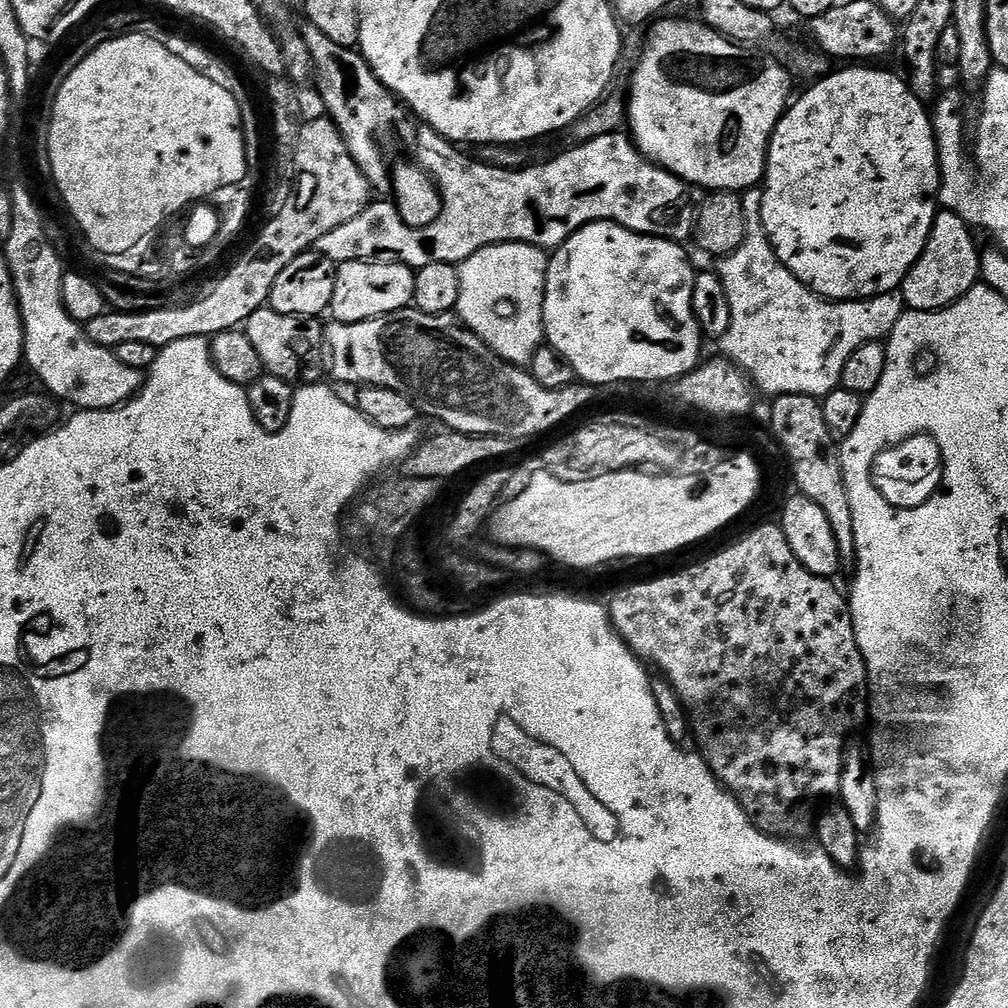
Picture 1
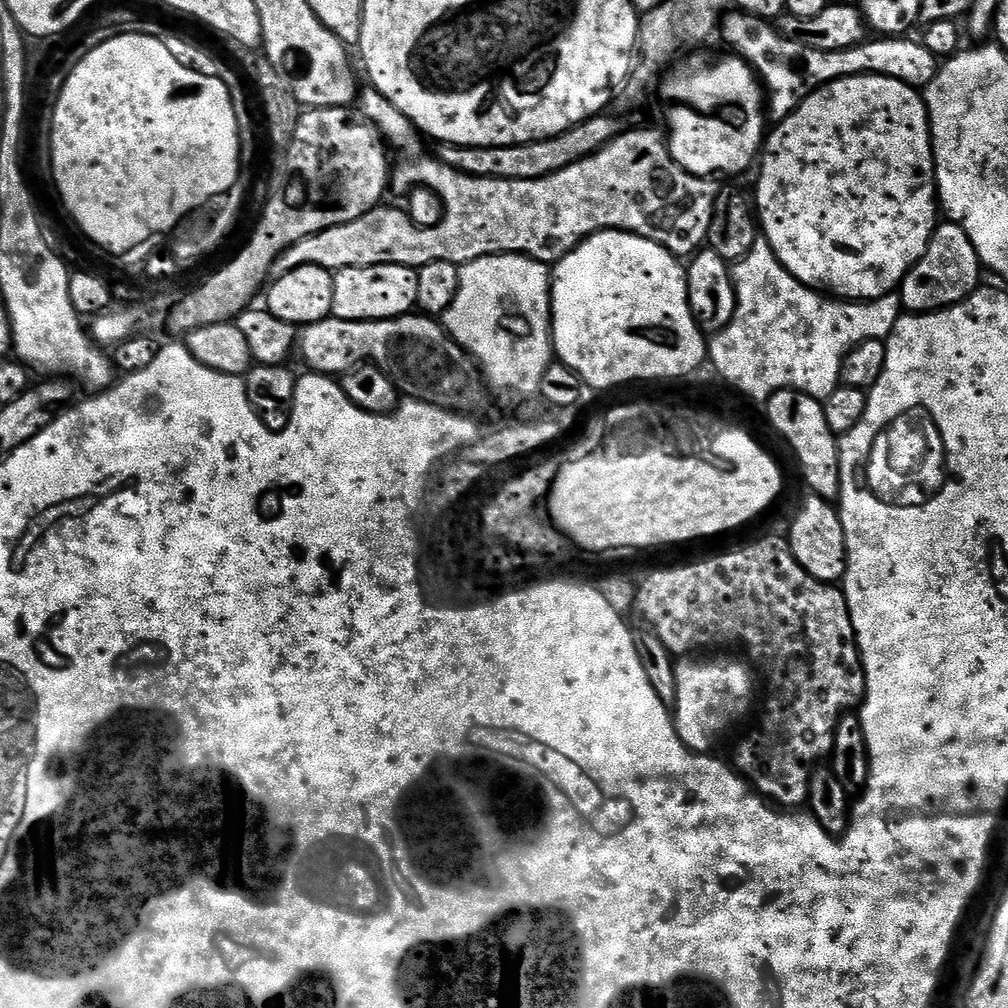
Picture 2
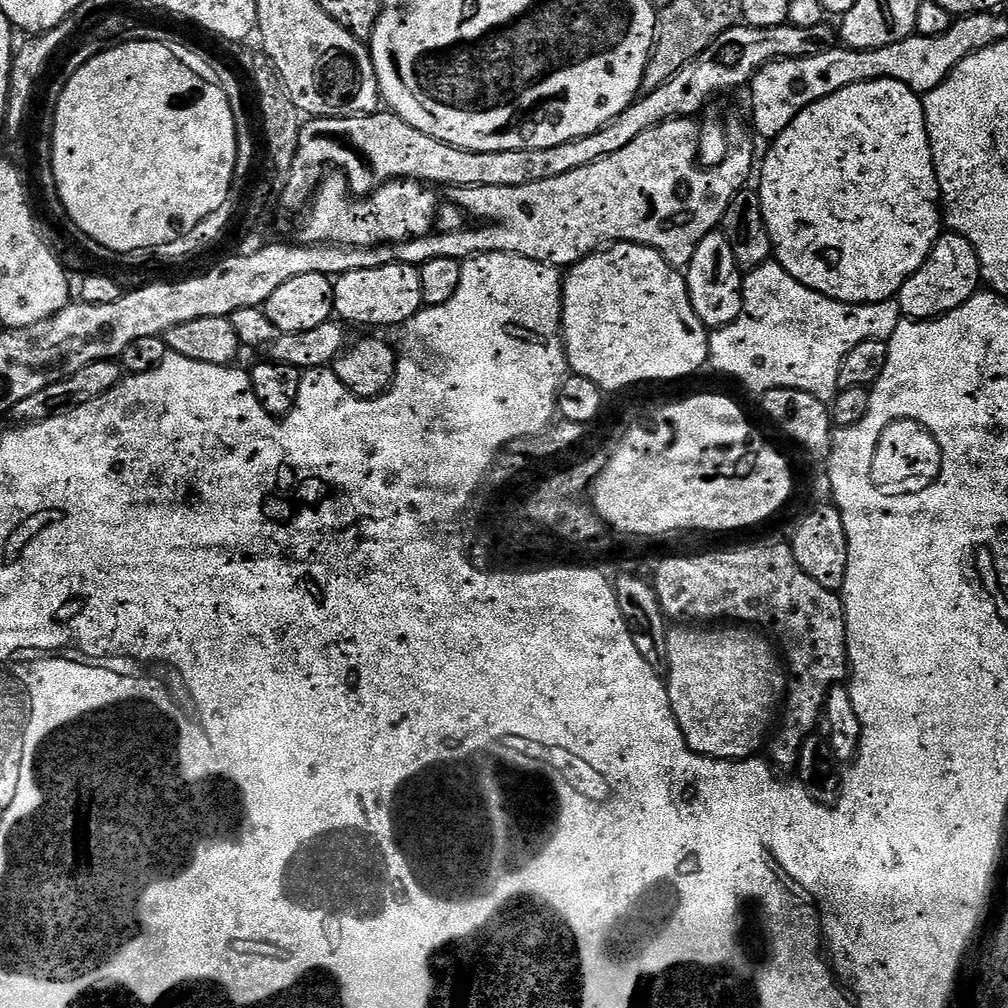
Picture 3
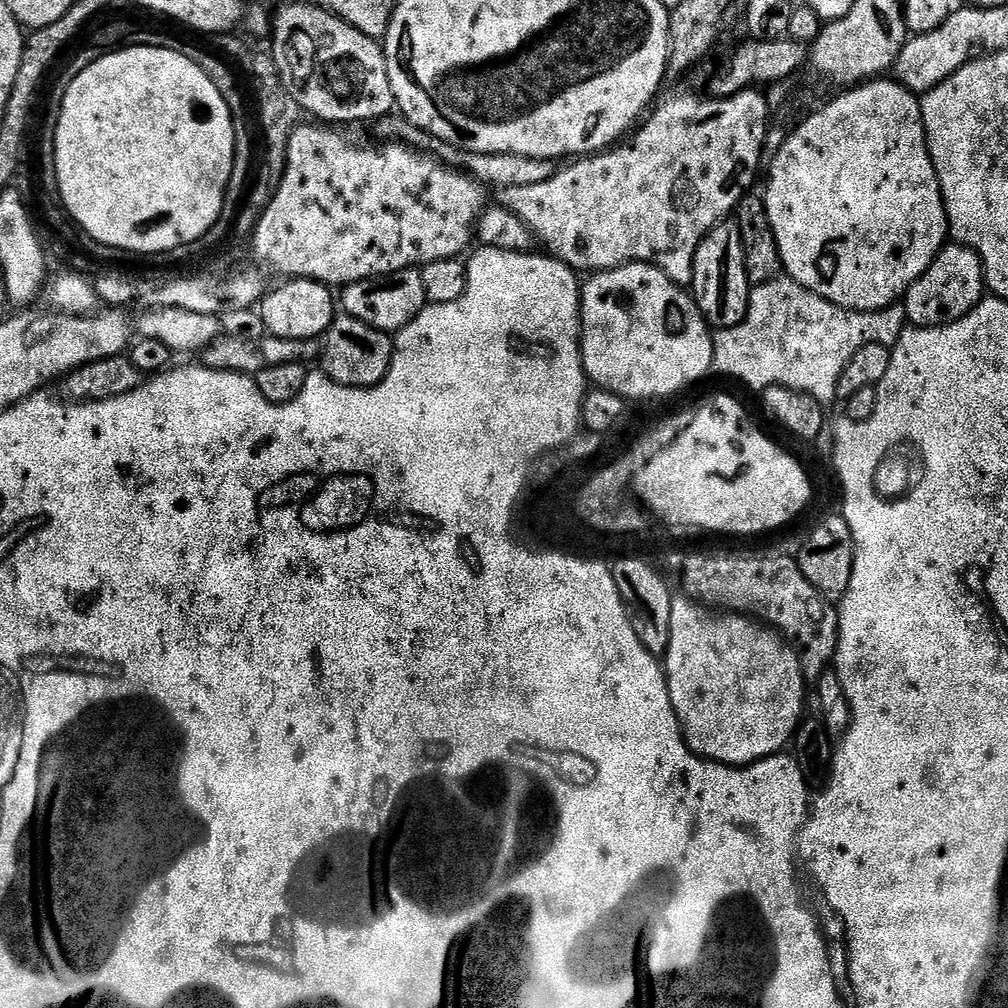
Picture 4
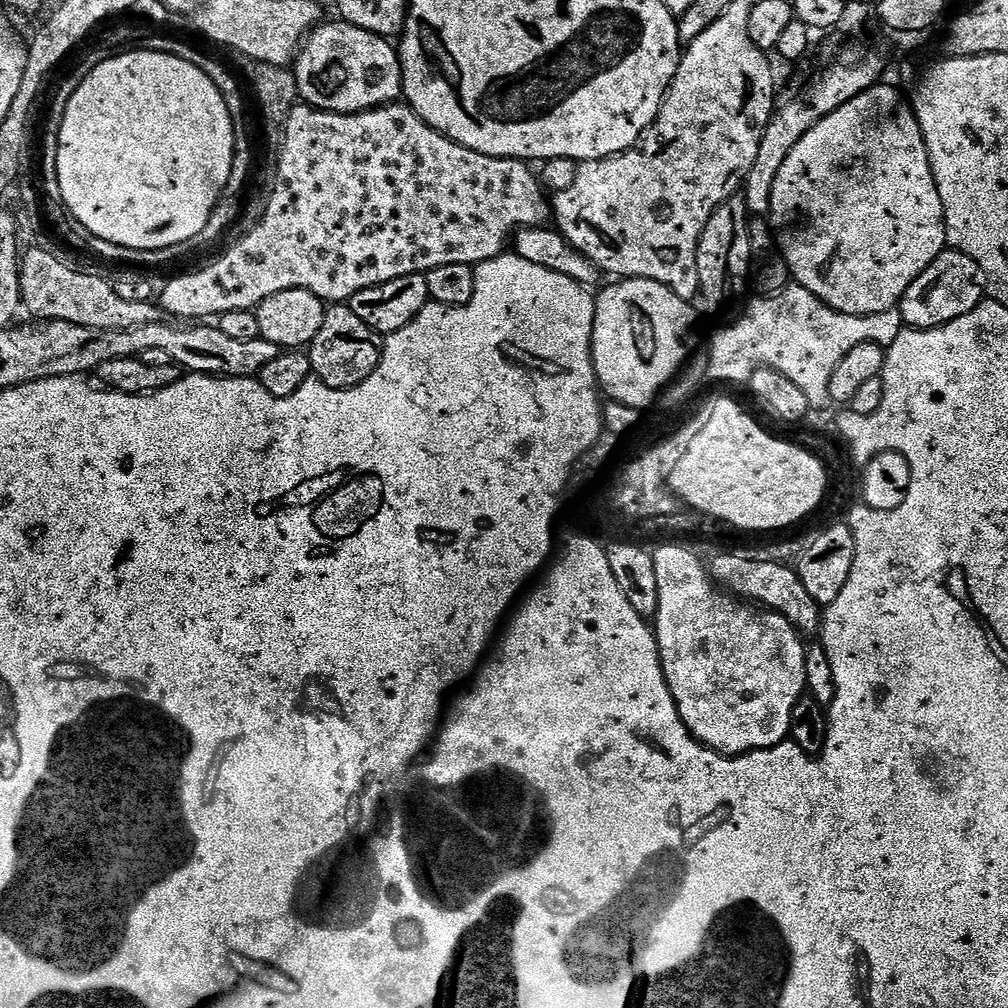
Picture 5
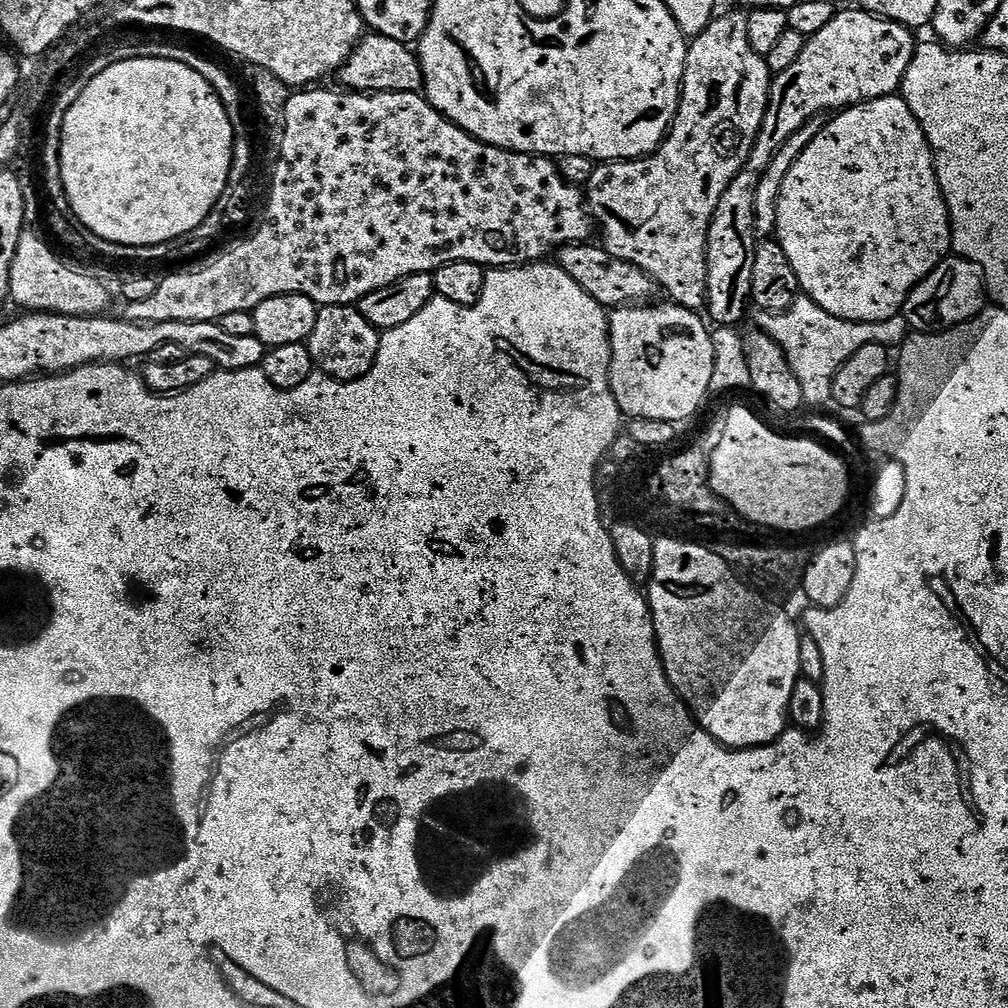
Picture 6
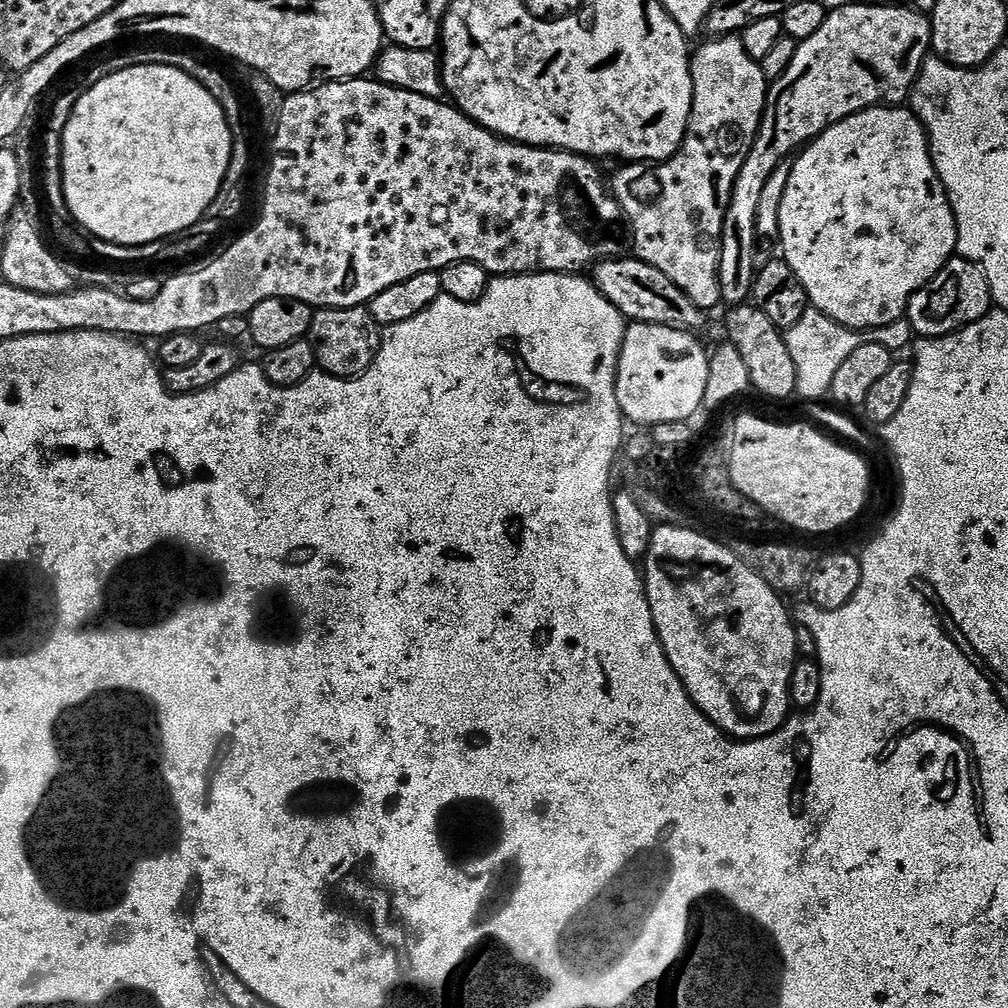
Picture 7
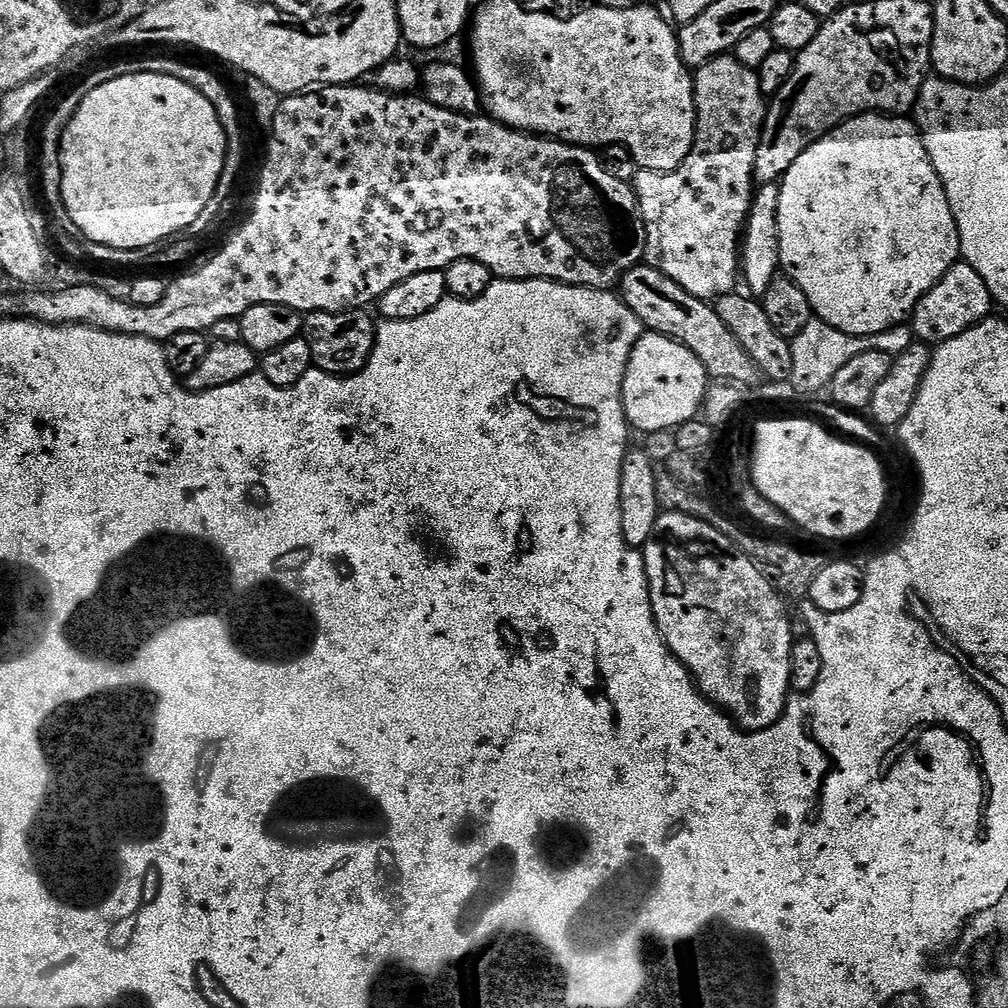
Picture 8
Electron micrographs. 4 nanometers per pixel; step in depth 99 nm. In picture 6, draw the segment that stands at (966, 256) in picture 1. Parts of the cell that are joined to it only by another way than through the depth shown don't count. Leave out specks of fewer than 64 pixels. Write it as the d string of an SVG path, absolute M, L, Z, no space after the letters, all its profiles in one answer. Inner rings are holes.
M952 254L941 260L940 265L911 292L902 315L913 333L931 334L956 328L959 324L974 319L985 304L986 289L980 267L962 256Z

